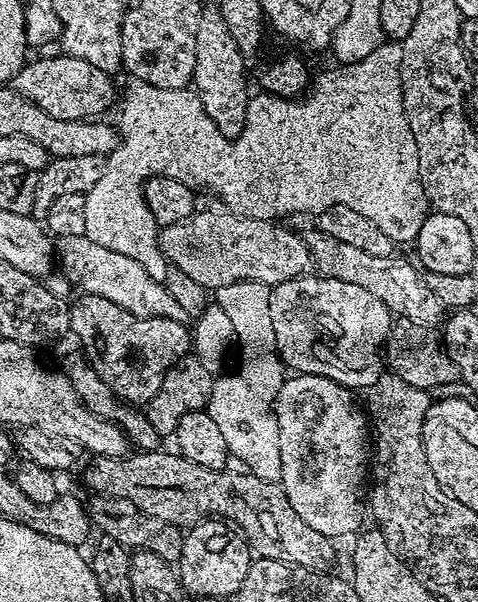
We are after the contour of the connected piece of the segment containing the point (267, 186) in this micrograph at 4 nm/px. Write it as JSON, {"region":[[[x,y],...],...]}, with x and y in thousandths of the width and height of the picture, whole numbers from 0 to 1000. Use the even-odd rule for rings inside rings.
{"region":[[[824,66],[801,68],[799,75],[787,80],[787,86],[762,93],[762,100],[718,108],[707,115],[715,116],[703,118],[701,123],[682,123],[667,133],[665,151],[642,169],[584,163],[563,153],[533,154],[523,166],[523,196],[527,199],[517,201],[515,211],[492,231],[467,226],[460,213],[444,199],[444,193],[435,193],[418,159],[404,148],[326,146],[308,136],[274,135],[272,151],[264,156],[264,178],[255,183],[253,239],[243,261],[236,264],[241,269],[232,267],[224,274],[207,306],[190,316],[188,322],[180,324],[180,389],[192,399],[201,399],[201,405],[218,405],[218,412],[234,412],[234,419],[259,419],[259,425],[276,425],[276,432],[291,435],[328,468],[345,470],[351,462],[351,453],[347,455],[351,434],[333,404],[335,377],[305,337],[305,317],[301,314],[301,306],[312,302],[316,296],[337,292],[366,296],[408,312],[456,309],[456,322],[464,327],[467,339],[473,341],[467,344],[479,354],[504,357],[508,362],[590,365],[596,355],[659,354],[657,357],[663,357],[676,349],[703,342],[726,342],[736,346],[736,352],[753,352],[753,359],[770,359],[770,365],[778,365],[778,372],[793,375],[826,405],[864,404],[895,360],[895,337],[891,334],[891,314],[883,304],[883,269],[874,264],[874,241],[858,218],[858,201],[849,196],[849,181],[841,176],[841,78]]]}

